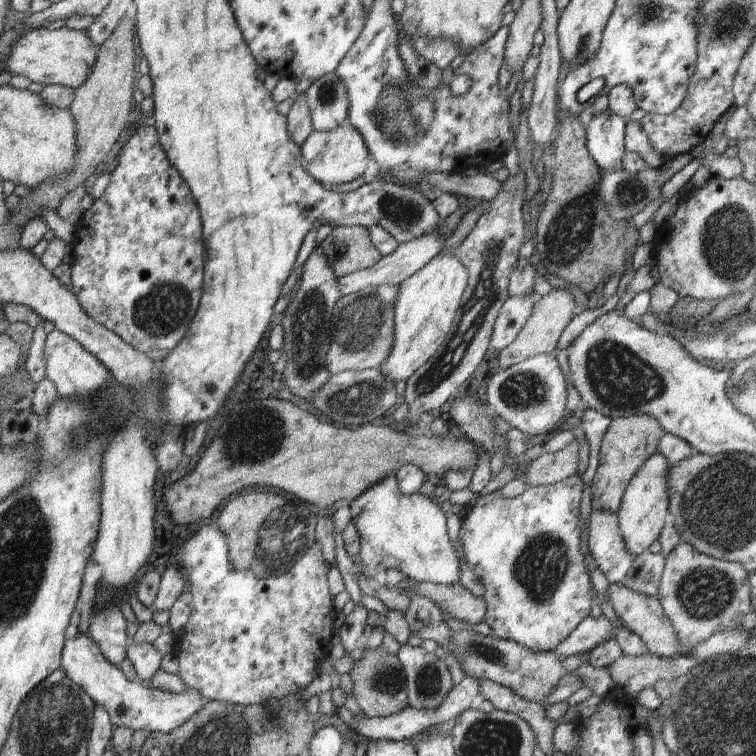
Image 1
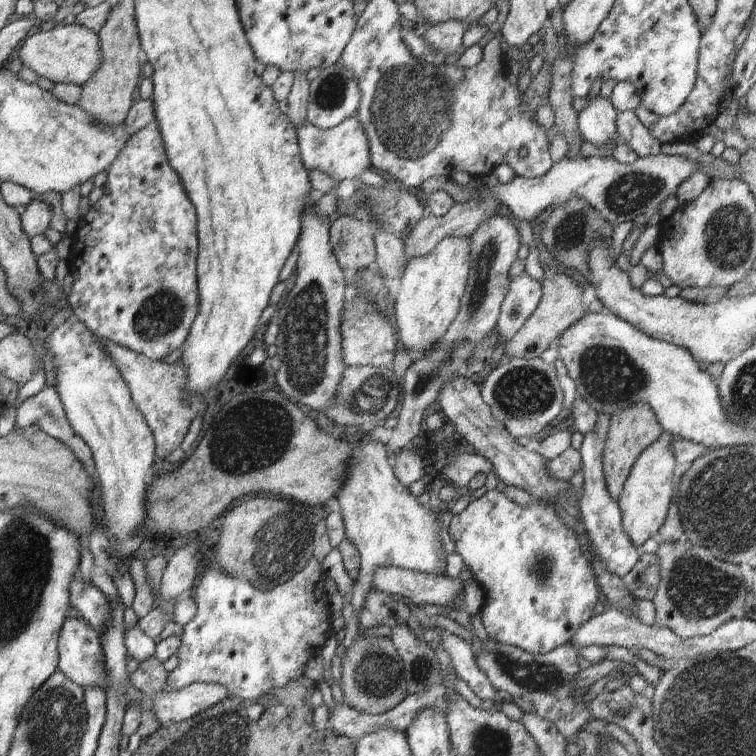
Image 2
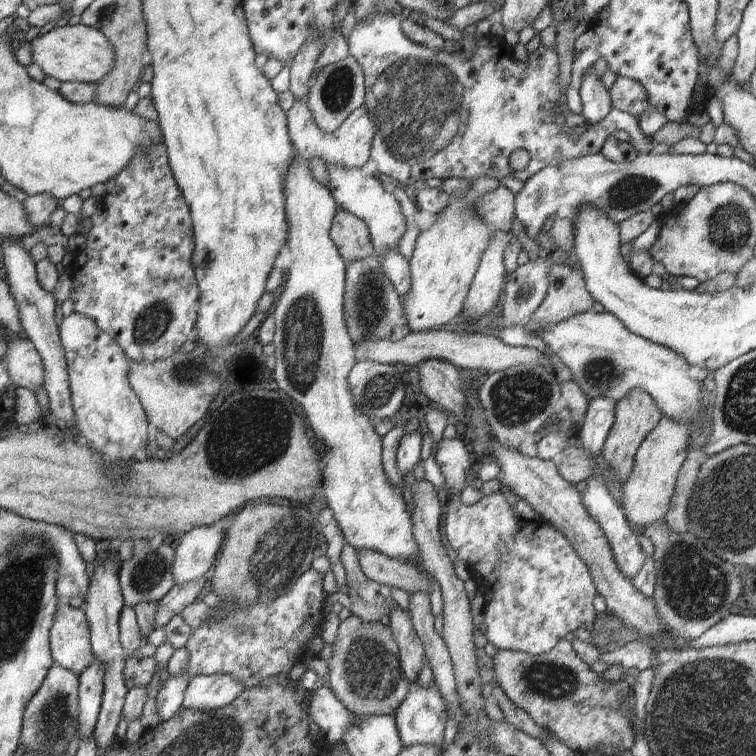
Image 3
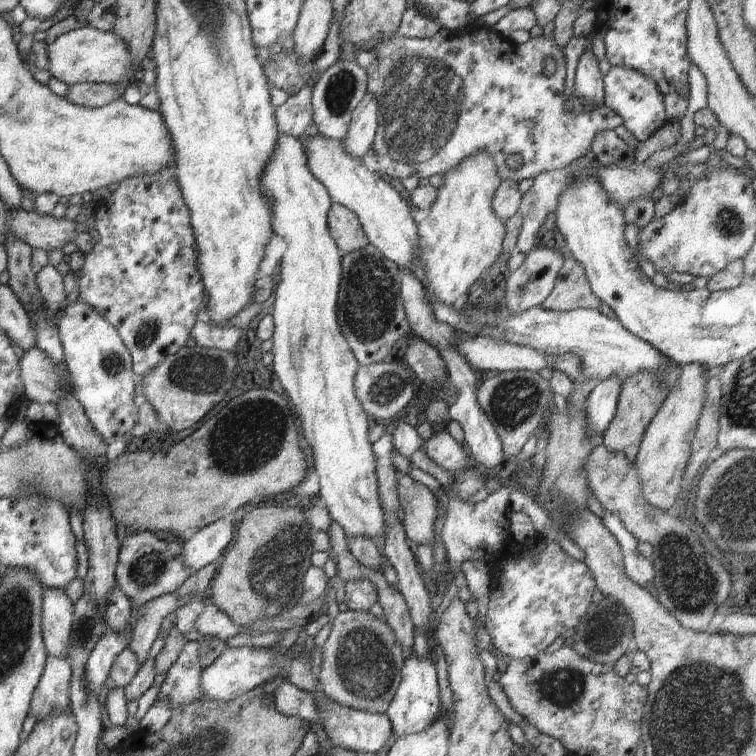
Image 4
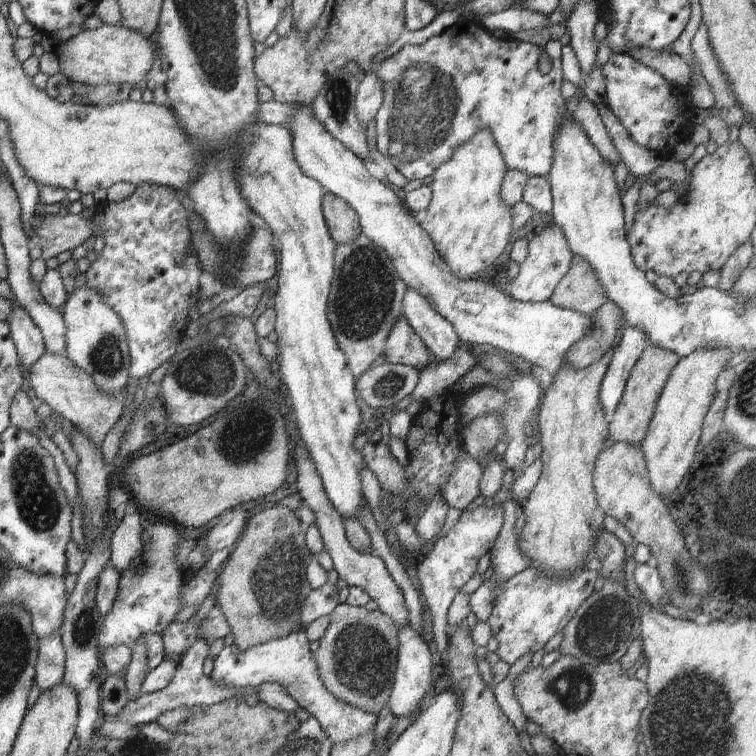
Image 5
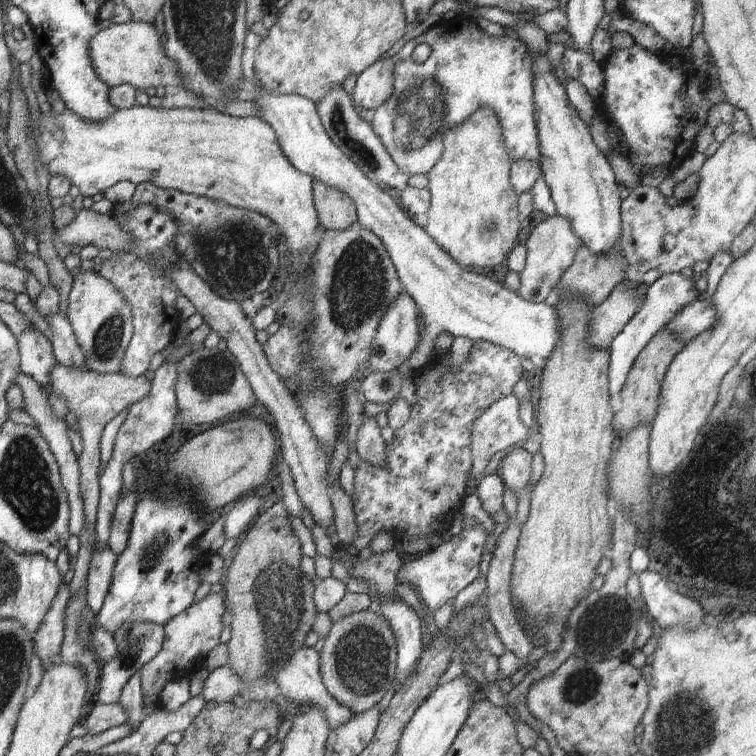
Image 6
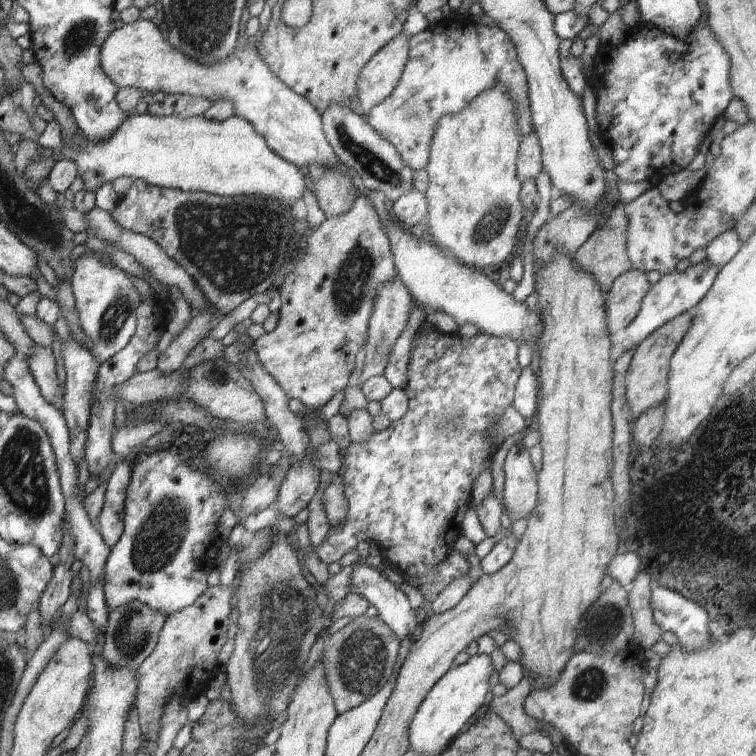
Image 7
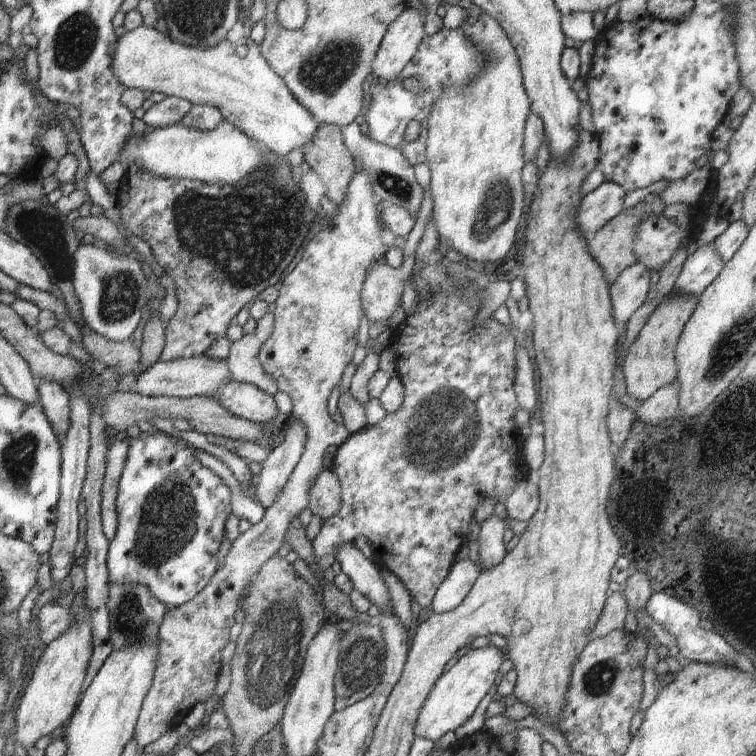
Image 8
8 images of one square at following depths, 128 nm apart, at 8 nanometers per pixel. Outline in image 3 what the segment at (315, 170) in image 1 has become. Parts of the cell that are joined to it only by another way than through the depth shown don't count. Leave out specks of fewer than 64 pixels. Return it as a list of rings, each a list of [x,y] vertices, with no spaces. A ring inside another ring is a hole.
[[[307,96],[296,99],[285,115],[294,151],[305,162],[310,158],[322,158],[328,165],[346,168],[362,168],[368,162],[368,158],[371,156],[371,142],[375,135],[375,128],[365,105],[353,110],[332,134],[318,128],[307,105]]]

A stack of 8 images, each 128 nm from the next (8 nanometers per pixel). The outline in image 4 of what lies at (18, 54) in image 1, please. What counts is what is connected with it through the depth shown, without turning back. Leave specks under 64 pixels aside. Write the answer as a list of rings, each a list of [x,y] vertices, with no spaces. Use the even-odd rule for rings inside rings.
[[[85,25],[58,37],[46,46],[52,77],[69,85],[80,83],[120,84],[125,81],[133,68],[133,56],[126,41],[113,30],[103,31]]]

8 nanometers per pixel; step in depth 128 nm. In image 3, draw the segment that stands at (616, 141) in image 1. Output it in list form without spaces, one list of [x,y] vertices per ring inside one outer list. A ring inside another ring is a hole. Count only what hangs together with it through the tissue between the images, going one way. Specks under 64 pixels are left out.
[[[594,68],[588,69],[580,85],[583,116],[590,123],[599,123],[611,110],[609,90],[602,84]]]

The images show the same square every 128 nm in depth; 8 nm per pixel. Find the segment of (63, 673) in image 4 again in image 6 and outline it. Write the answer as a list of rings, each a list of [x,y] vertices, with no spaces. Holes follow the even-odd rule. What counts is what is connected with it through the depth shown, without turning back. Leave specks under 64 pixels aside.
[[[62,580],[49,611],[46,612],[45,618],[39,624],[39,629],[33,635],[34,644],[38,646],[38,656],[45,670],[53,667],[54,662],[60,660],[65,629],[65,610],[70,598],[69,586]],[[57,654],[59,657],[56,657]]]

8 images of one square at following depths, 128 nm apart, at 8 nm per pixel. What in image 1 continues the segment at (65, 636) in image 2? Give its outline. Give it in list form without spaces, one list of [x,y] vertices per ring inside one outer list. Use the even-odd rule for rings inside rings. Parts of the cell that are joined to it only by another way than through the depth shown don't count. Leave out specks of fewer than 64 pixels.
[[[84,633],[65,639],[61,656],[61,669],[96,704],[105,708],[114,727],[130,727],[135,730],[149,730],[151,733],[169,733],[194,716],[207,700],[195,688],[177,692],[151,689],[147,684],[126,679],[120,666],[113,665],[102,654],[100,647]]]

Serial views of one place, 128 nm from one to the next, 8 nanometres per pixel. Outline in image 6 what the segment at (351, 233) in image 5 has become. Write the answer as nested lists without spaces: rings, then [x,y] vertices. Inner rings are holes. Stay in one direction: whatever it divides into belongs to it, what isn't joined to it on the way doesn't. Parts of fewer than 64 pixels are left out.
[[[313,179],[313,193],[322,230],[344,230],[357,221],[356,205],[341,190]]]

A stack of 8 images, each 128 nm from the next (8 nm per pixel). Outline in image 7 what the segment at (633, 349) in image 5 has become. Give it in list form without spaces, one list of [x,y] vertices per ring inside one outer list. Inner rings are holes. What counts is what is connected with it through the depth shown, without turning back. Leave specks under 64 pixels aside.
[[[710,259],[689,266],[684,272],[677,270],[651,285],[641,302],[641,309],[638,316],[628,325],[628,338],[624,340],[622,348],[636,348],[651,332],[660,328],[664,323],[671,321],[674,317],[686,311],[693,311],[695,306],[706,296],[706,293],[713,285],[716,275],[719,273],[719,266],[716,266]]]

